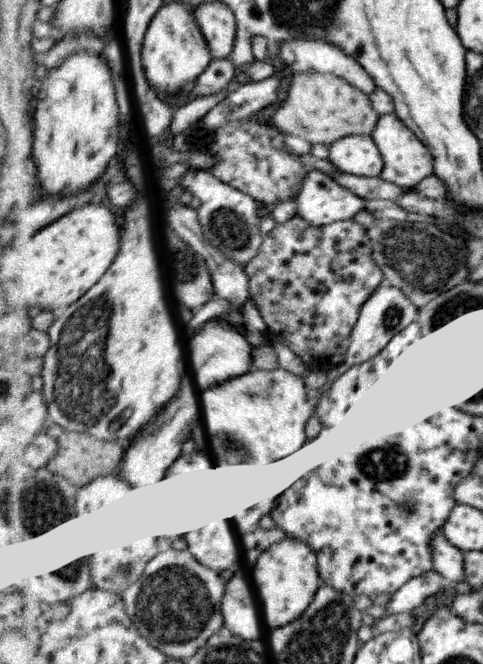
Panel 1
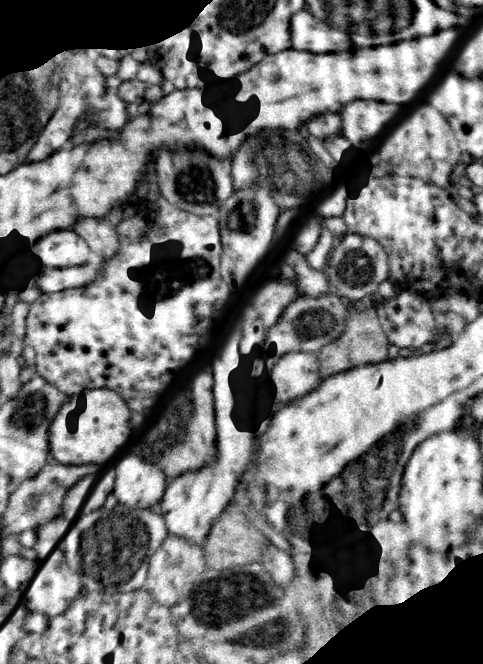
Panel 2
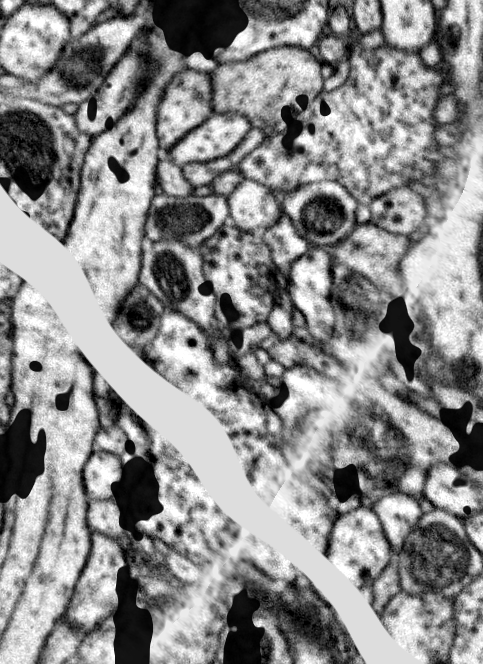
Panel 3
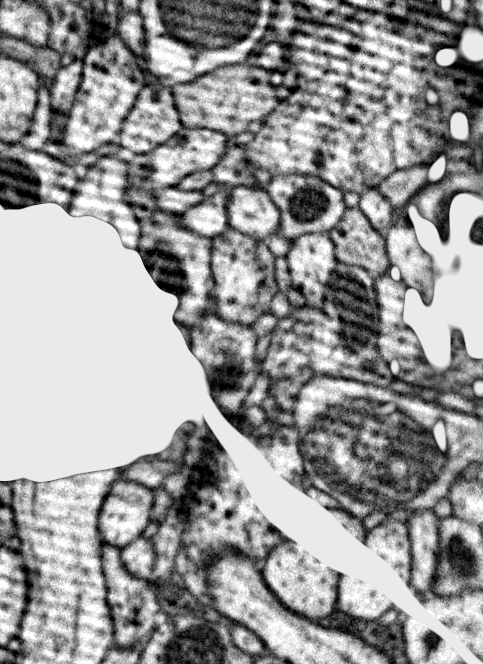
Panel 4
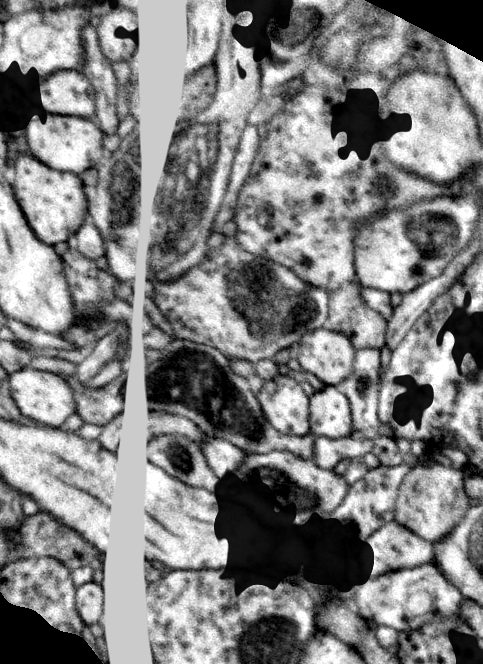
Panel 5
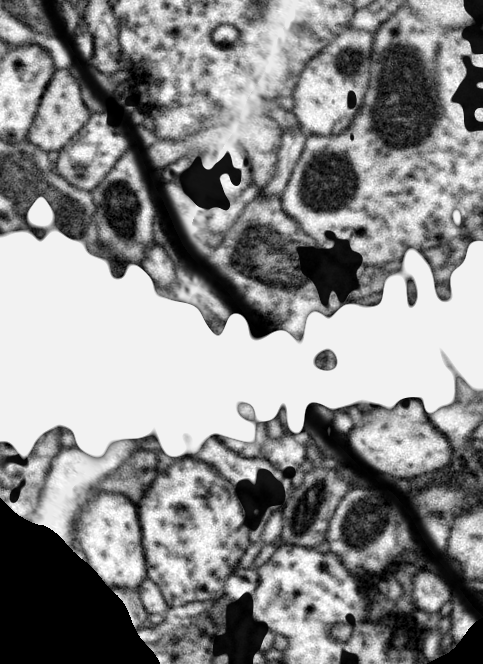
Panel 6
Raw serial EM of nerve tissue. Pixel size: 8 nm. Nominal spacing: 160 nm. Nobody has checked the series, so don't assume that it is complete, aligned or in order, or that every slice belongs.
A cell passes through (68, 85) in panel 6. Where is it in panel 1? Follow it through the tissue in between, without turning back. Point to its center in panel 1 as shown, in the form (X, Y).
(406, 159)

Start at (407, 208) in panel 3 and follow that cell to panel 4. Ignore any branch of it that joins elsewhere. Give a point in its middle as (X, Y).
(379, 213)

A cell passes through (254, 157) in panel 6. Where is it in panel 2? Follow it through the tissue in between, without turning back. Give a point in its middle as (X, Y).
(365, 342)

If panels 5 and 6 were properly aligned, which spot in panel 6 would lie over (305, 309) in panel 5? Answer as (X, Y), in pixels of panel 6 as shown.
(274, 207)

